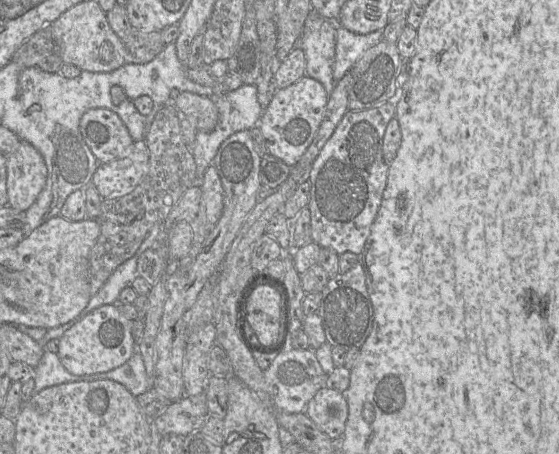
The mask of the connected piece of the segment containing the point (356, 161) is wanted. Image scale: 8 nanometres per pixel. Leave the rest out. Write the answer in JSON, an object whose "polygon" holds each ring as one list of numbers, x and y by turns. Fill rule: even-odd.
{"polygon":[[393,101,370,109,347,111,311,165,308,204,311,238,319,246,338,254,362,253,387,186,390,163,383,156,383,137,395,114]]}

